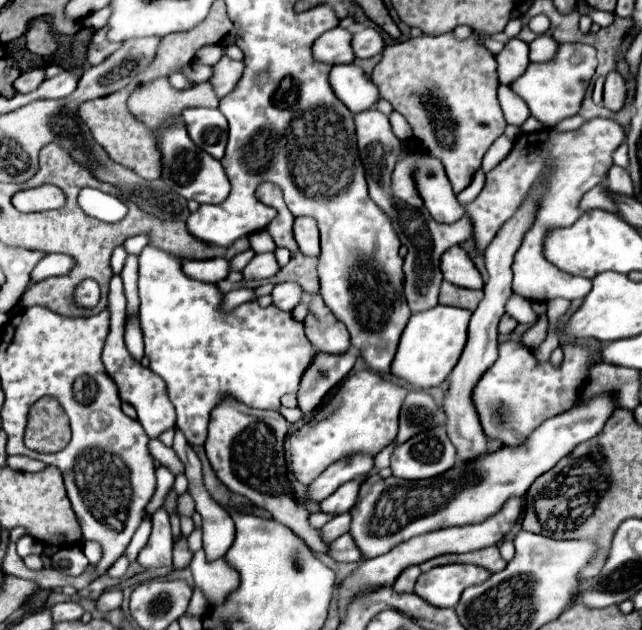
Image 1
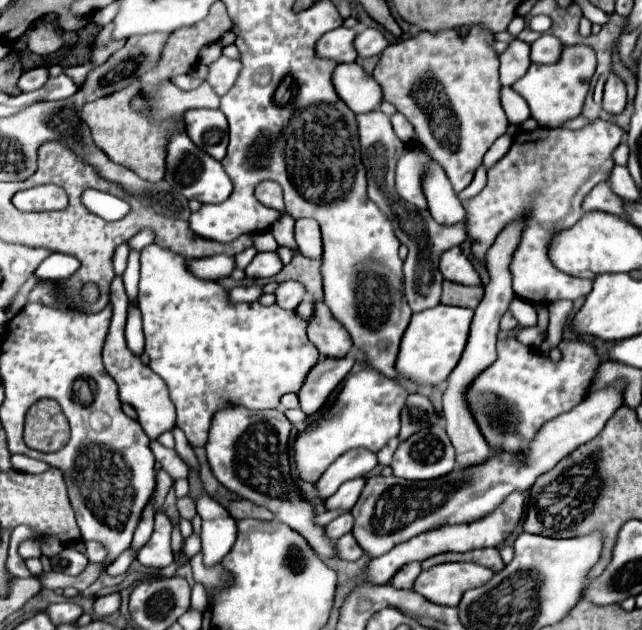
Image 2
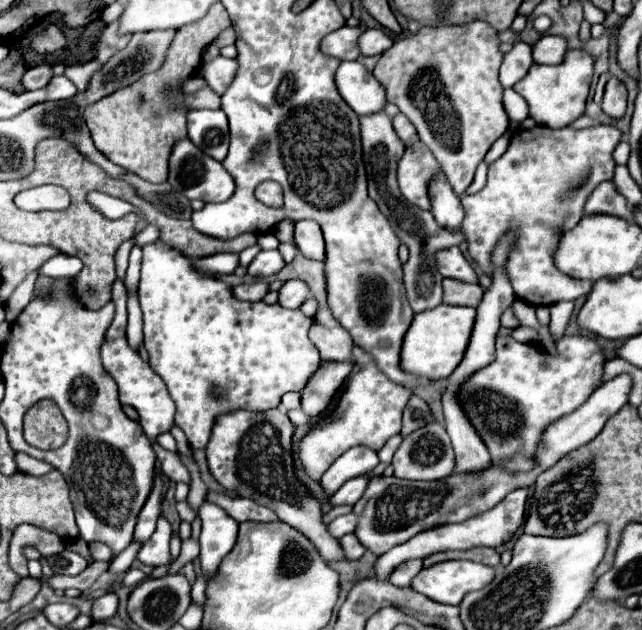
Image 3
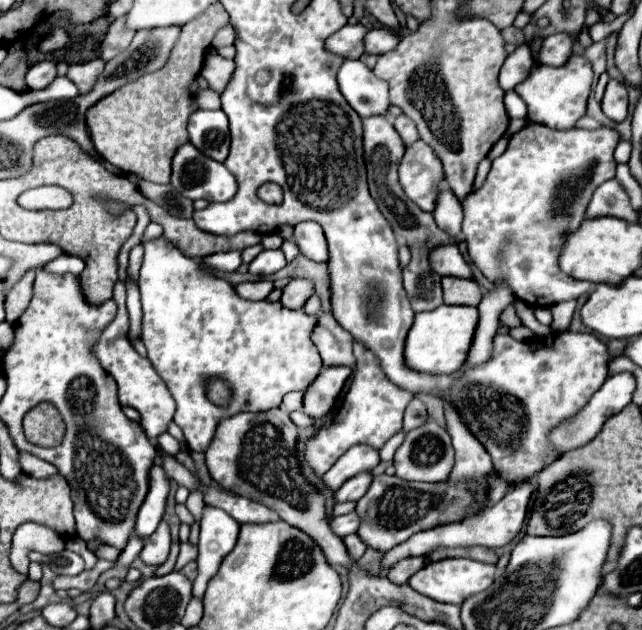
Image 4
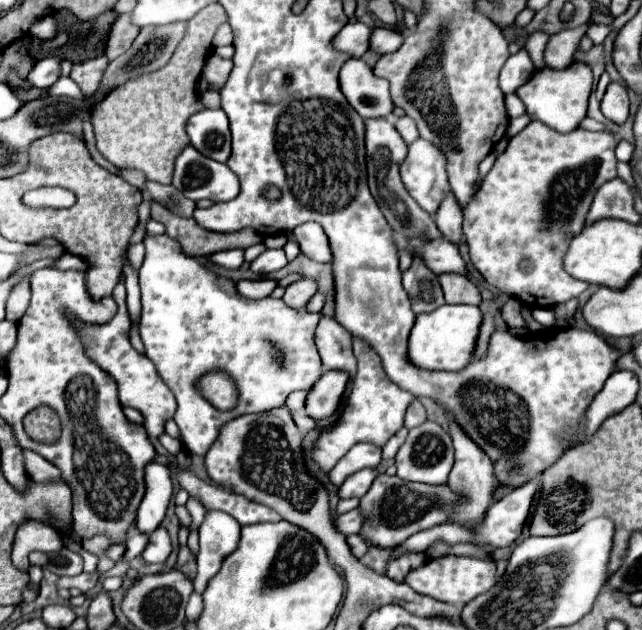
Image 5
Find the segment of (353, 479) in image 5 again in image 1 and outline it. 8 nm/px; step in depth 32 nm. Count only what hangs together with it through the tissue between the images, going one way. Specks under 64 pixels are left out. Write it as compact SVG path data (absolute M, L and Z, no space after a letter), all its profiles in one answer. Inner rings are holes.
M350 480L346 484L342 484L332 496L328 496L326 500L322 500L322 510L330 512L330 514L342 514L348 512L358 498L358 490L360 490L362 480Z

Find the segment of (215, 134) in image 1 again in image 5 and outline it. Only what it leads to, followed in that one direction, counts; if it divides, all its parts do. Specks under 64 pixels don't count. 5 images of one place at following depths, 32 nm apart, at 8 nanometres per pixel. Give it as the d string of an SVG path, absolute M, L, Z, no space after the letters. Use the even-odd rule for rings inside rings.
M202 110L188 118L186 134L192 146L204 156L228 162L230 158L230 128L224 110Z

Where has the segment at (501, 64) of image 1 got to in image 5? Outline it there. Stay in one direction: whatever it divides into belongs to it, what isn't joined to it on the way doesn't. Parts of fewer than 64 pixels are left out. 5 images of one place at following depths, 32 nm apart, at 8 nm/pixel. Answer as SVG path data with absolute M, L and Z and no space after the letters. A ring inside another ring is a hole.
M520 50L518 54L510 56L508 62L504 64L502 72L500 72L500 88L504 94L516 94L516 90L532 78L532 74L536 72L528 52Z

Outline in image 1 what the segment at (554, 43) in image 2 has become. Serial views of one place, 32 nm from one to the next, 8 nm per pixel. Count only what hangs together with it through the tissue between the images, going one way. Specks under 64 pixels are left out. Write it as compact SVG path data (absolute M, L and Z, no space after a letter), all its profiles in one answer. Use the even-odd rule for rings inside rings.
M548 34L538 36L530 44L530 62L550 62L550 60L554 60L558 46L560 44L552 36L548 36Z

